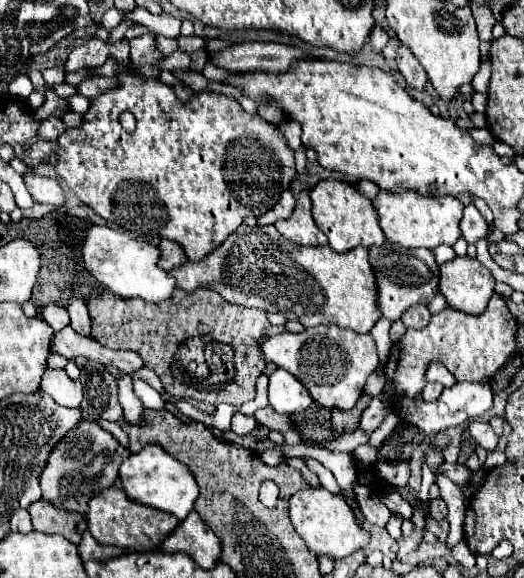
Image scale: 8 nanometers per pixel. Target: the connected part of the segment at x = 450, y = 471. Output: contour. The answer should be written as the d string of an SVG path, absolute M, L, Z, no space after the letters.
M441 463L439 471L441 471L443 475L447 475L447 477L449 477L453 483L457 483L457 485L463 485L463 483L467 483L467 481L469 481L469 477L471 477L471 471L469 471L465 465Z

